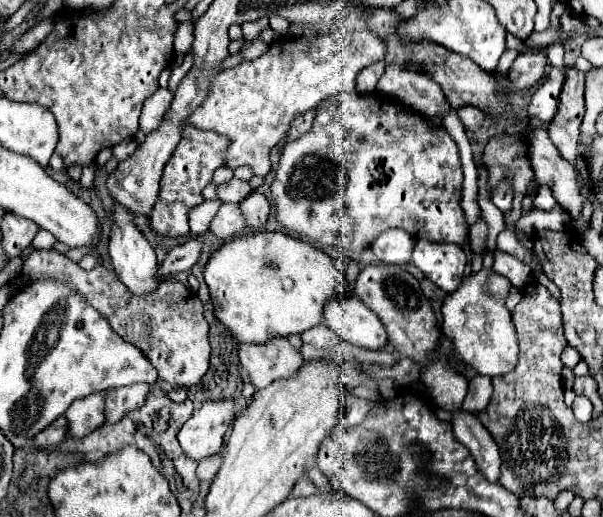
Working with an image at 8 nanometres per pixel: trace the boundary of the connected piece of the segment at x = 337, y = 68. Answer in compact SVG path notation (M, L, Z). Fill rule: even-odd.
M354 31L354 33L346 33L346 37L342 39L342 33L330 33L330 35L320 35L314 39L286 39L282 43L282 39L274 41L268 49L268 53L260 55L254 61L242 61L236 67L224 69L220 71L210 85L210 93L208 99L186 119L186 125L194 125L198 129L210 129L216 133L222 133L226 137L230 137L230 147L226 153L226 165L236 169L240 165L248 165L252 167L254 175L266 175L270 171L270 149L288 133L292 119L296 119L298 115L316 109L316 105L320 101L324 101L330 95L336 93L350 93L356 87L356 77L358 73L376 63L382 61L386 57L386 41L382 37L378 37L374 31Z

